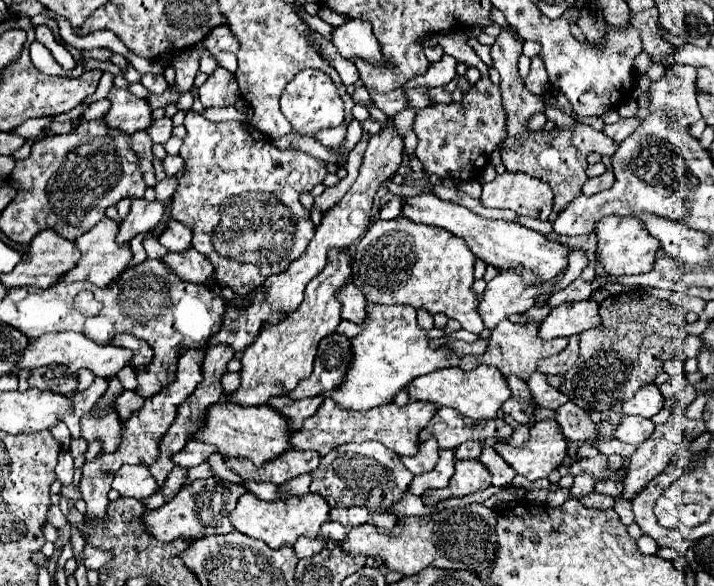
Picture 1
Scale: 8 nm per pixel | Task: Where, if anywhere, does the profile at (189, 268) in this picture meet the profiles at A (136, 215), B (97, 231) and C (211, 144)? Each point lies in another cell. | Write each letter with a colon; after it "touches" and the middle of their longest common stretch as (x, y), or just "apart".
A: apart
B: apart
C: touches (208, 261)

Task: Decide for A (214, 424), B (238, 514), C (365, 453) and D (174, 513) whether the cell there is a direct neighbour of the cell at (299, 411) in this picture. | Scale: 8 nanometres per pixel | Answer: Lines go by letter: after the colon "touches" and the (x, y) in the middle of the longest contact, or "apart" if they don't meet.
A: touches (282, 416)
B: apart
C: apart
D: apart

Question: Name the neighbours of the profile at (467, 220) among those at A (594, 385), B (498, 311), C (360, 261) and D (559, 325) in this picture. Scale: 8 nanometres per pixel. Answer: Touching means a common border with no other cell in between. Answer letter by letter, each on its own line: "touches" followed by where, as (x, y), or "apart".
A: apart
B: touches (521, 274)
C: touches (444, 229)
D: apart

